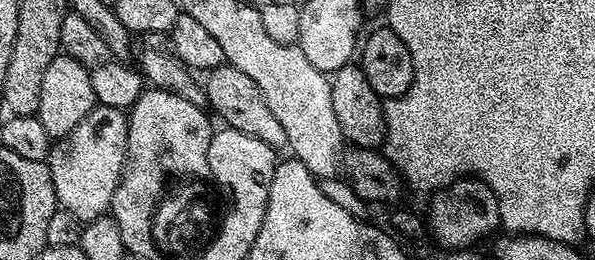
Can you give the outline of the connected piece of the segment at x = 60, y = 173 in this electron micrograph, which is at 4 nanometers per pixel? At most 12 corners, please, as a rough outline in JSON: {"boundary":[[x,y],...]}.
{"boundary":[[93,106],[53,141],[59,209],[105,217],[124,173],[127,113]]}

